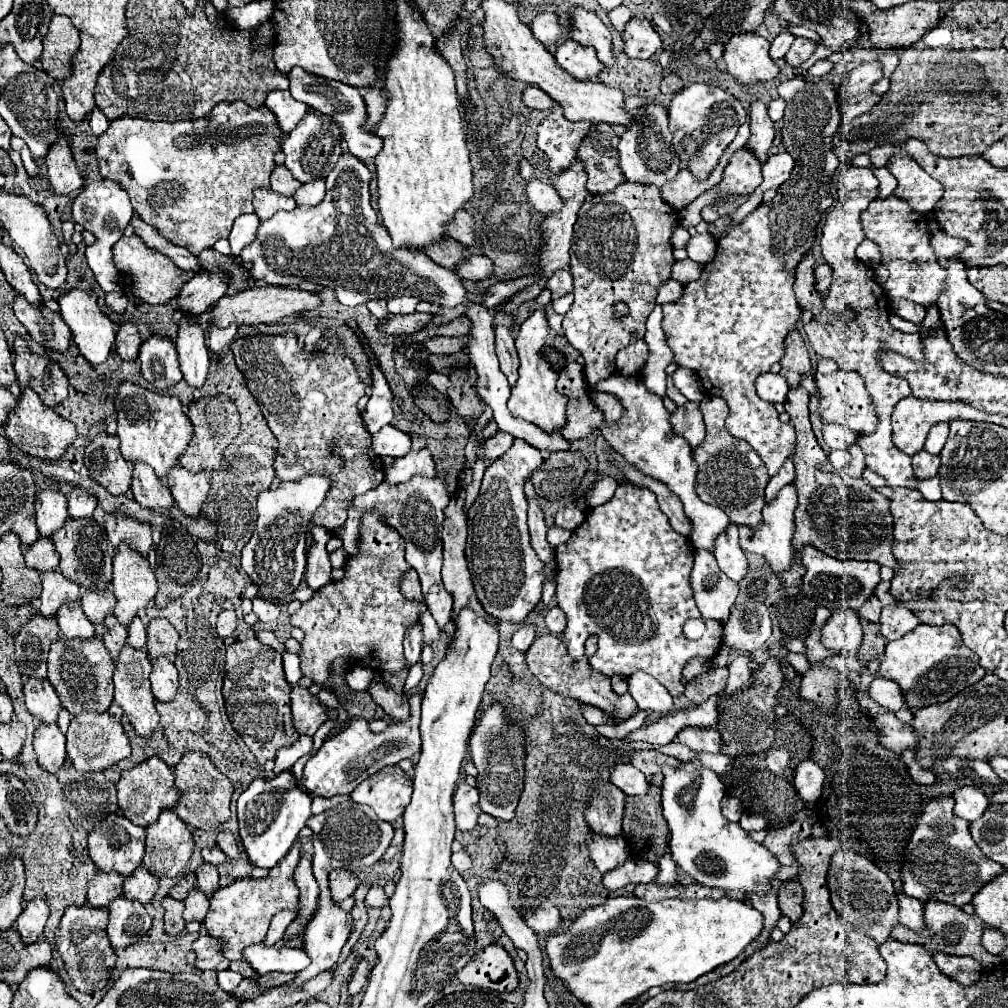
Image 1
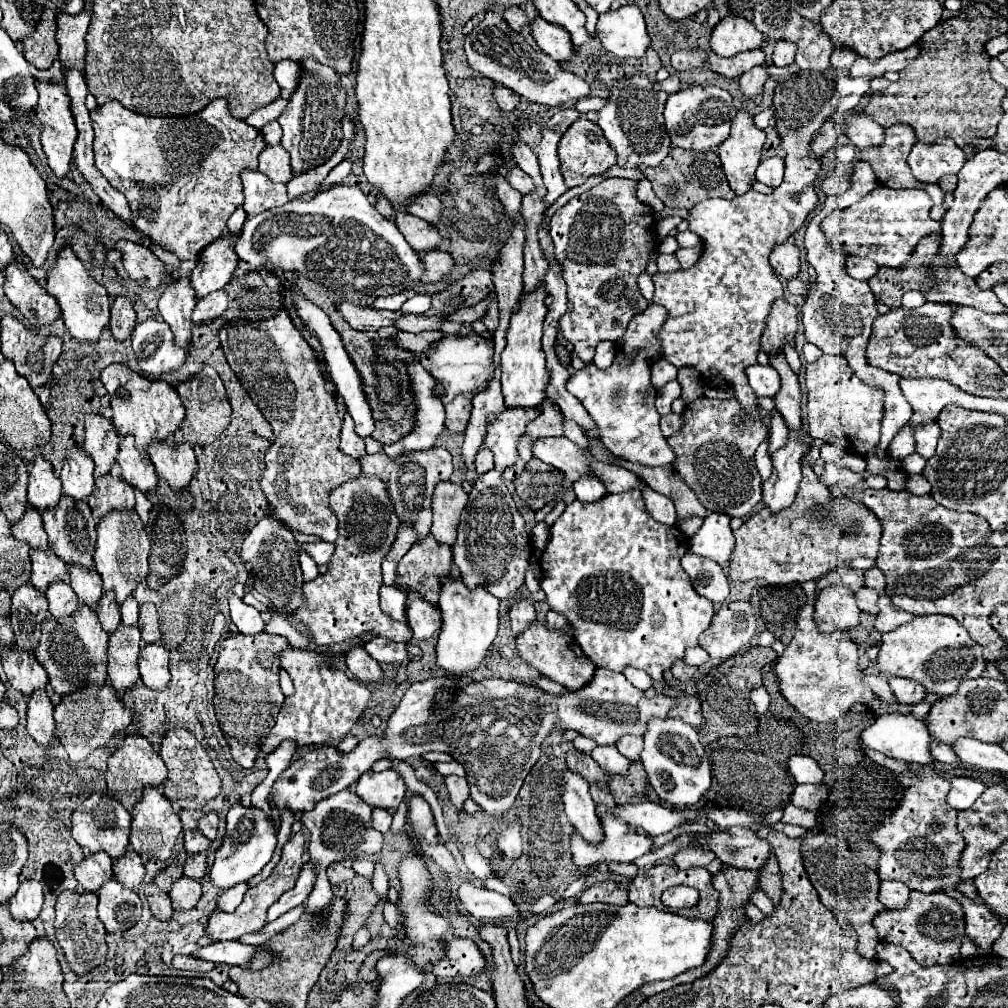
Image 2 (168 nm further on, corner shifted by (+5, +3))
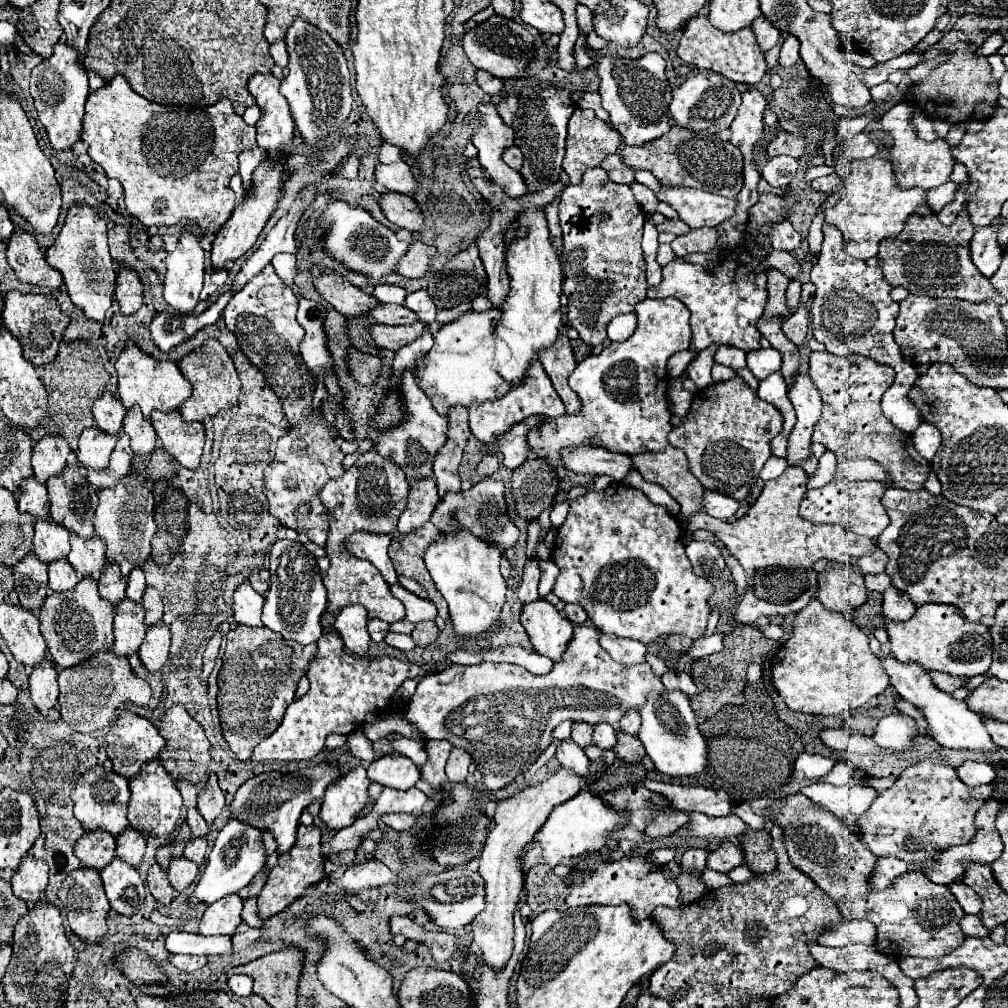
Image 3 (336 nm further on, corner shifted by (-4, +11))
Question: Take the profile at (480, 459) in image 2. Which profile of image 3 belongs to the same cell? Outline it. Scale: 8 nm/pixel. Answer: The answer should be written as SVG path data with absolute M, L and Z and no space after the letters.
M485 455L481 463L477 465L477 475L481 477L491 477L499 469L499 457L497 455Z

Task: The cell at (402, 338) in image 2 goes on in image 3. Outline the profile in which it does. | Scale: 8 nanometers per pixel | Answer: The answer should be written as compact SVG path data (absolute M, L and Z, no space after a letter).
M411 323L411 325L369 325L371 337L379 349L399 349L401 345L407 345L415 341L423 333L421 323Z

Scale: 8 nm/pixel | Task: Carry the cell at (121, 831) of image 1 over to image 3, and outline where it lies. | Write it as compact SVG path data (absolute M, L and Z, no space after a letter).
M95 765L87 769L77 785L71 789L71 799L75 803L75 817L81 821L85 829L105 829L111 835L119 835L127 823L127 801L129 801L129 785L127 779L121 777L119 773L105 769L101 765Z

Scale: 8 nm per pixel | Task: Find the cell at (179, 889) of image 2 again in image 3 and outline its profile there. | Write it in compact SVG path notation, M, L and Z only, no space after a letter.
M177 857L169 863L169 869L167 869L167 877L171 881L171 885L177 889L177 891L185 891L187 887L193 885L195 877L199 875L199 867L197 863L185 859L185 857Z

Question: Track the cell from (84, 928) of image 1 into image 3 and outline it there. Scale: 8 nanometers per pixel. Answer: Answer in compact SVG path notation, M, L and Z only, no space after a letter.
M79 867L79 869L71 871L67 875L67 879L63 881L61 889L57 891L57 895L67 911L67 919L69 919L73 933L77 937L81 937L83 941L91 941L91 943L101 941L101 937L107 933L105 919L109 913L109 901L107 901L107 895L103 891L103 885L101 885L99 871L91 869L91 867Z

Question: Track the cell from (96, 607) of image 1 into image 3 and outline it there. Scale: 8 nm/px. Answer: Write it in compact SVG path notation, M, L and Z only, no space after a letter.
M71 533L71 551L67 555L67 561L73 565L73 569L83 577L95 577L99 579L101 569L105 569L105 541L101 537L79 537Z

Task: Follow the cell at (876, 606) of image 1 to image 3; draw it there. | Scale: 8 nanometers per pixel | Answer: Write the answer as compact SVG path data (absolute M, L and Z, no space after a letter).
M881 573L881 575L865 575L865 585L867 585L869 591L883 593L891 585L891 579L885 573Z

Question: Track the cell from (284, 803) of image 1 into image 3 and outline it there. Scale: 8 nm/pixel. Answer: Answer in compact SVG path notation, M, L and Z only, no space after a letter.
M229 819L229 823L219 831L211 853L207 855L207 863L199 875L193 895L189 897L191 905L211 905L221 897L237 893L239 889L247 887L255 873L265 865L265 847L261 841L261 833L255 831L251 825L245 825L237 819Z

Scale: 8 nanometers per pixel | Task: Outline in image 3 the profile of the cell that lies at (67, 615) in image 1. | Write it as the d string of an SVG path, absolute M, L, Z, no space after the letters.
M59 559L49 563L49 587L53 591L69 591L77 585L75 569L69 565L67 559Z

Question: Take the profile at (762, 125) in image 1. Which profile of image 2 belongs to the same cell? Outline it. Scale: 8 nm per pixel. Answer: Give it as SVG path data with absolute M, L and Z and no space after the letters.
M760 65L756 69L750 69L746 73L740 75L738 83L740 83L740 91L744 93L744 97L748 99L756 99L762 95L762 89L764 89L764 83L768 79L768 73L766 73L766 65Z

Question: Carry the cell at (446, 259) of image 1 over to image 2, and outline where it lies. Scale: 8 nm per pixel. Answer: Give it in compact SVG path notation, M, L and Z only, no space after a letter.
M396 213L396 225L400 229L400 233L404 233L406 241L412 245L412 249L416 249L418 253L426 253L430 249L436 249L442 243L440 233L428 225L428 221L418 219L410 213Z

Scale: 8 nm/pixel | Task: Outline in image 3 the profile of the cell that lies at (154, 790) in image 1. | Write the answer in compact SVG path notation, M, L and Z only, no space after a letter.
M123 711L107 733L107 755L125 779L137 775L145 761L157 759L163 747L165 739L157 727L133 711Z

